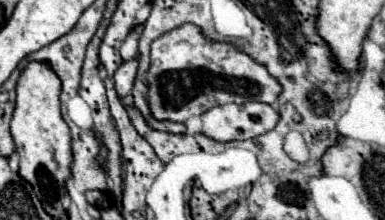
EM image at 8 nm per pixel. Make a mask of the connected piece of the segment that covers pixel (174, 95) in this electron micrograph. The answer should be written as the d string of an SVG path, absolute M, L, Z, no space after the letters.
M184 24L154 40L146 84L152 116L170 122L186 122L220 104L274 104L282 90L264 66L238 52L232 44L210 42L194 24Z

